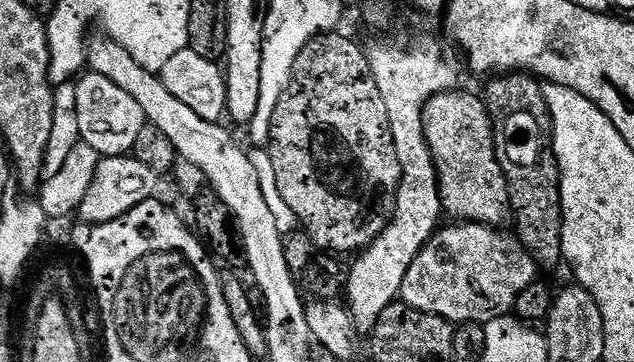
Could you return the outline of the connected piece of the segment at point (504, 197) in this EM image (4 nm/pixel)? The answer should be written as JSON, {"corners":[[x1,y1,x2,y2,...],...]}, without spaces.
{"corners":[[462,89,444,91,425,102,423,125,427,145,431,149,431,157,435,161,437,180,441,190,441,205,446,216,453,221,468,221,483,223,486,227,504,228,505,222,510,222,511,208,509,205,509,190,503,169,497,160,495,137,493,136,493,119,480,94,468,95]]}

